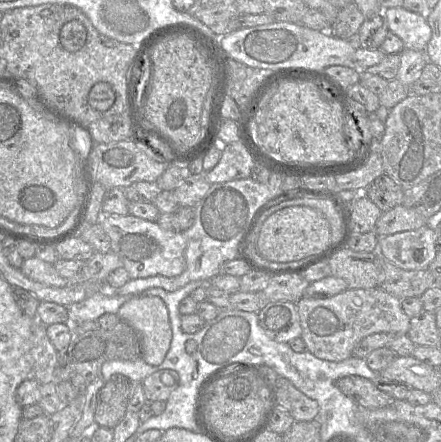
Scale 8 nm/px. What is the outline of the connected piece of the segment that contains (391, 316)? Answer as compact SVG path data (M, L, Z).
M380 287L346 289L326 298L303 296L296 302L301 339L306 350L319 359L340 362L353 355L356 345L375 333L407 334L411 318L403 311L401 299Z

